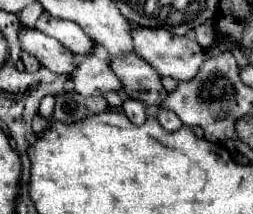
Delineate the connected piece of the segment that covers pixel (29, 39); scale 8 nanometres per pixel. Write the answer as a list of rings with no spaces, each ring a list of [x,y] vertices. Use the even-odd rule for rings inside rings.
[[[24,28],[20,32],[20,44],[22,44],[22,50],[34,54],[42,66],[46,66],[56,74],[70,76],[70,72],[76,68],[74,54],[52,36],[46,36],[38,30]]]

